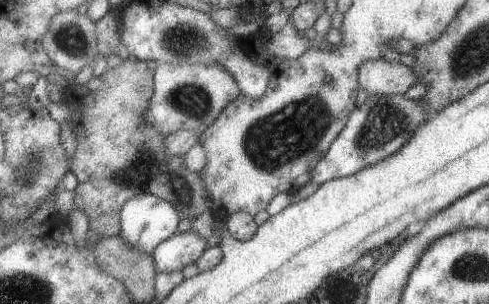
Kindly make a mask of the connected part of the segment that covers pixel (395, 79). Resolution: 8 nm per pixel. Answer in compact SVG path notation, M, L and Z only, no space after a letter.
M376 60L363 62L360 72L360 88L368 95L401 95L415 83L415 74L408 66Z

